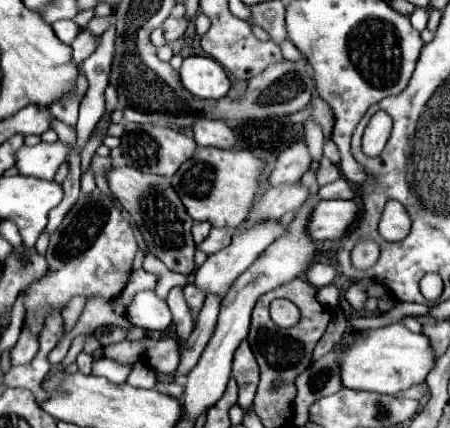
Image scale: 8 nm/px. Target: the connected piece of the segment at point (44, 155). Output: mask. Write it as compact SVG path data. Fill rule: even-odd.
M62 140L54 144L40 142L38 146L22 146L22 150L16 154L16 168L20 174L54 180L60 164L68 160L68 152L70 146L66 146Z

